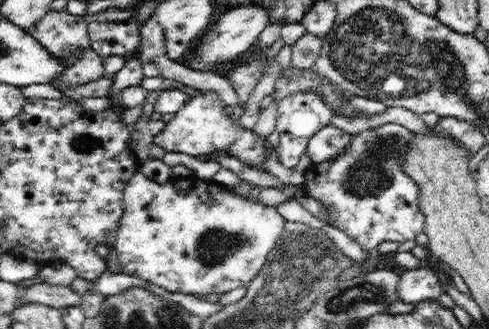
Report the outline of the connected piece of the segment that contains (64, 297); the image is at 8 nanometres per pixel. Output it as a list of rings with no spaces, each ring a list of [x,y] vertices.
[[[38,283],[26,286],[20,301],[16,306],[26,305],[26,303],[42,303],[55,308],[78,306],[81,295],[78,295],[71,286],[50,285],[48,283]]]

